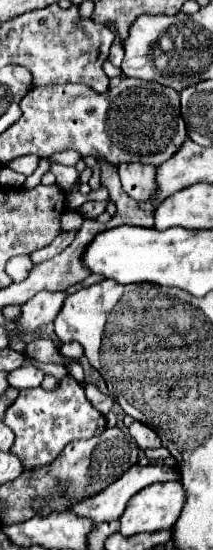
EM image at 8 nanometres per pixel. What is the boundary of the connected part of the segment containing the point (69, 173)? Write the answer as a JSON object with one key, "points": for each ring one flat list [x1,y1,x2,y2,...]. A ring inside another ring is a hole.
{"points":[[51,161,51,169,49,171,57,177,57,183,65,183,63,189,69,189,71,183,77,181,77,177,79,177,77,171,75,171,75,167,65,167,65,165,57,163,57,161]]}

